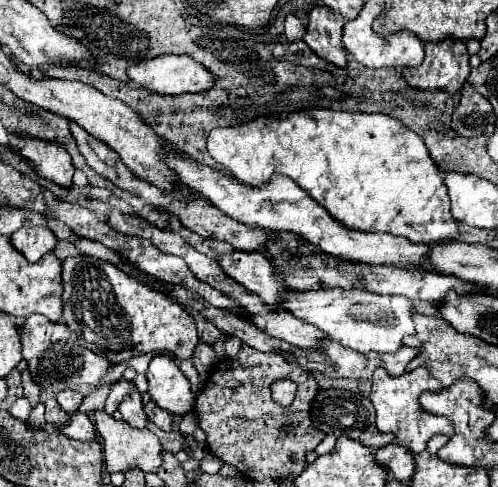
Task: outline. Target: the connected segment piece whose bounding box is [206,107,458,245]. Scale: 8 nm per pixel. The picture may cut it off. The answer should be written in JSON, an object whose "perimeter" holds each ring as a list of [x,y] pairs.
{"perimeter":[[[318,107],[280,115],[274,113],[232,127],[216,127],[210,131],[206,147],[208,153],[244,185],[266,185],[274,173],[290,177],[348,229],[382,231],[406,237],[412,243],[428,245],[458,237],[458,223],[450,213],[450,199],[440,167],[432,163],[420,135],[400,127],[400,123],[388,115]]]}

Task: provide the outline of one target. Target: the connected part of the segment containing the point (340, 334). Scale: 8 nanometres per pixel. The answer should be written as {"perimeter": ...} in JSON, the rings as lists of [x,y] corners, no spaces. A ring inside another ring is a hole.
{"perimeter":[[[320,289],[304,293],[292,291],[286,295],[286,301],[280,303],[280,307],[292,311],[294,317],[322,329],[332,341],[360,353],[394,353],[404,345],[402,339],[406,335],[414,335],[412,317],[416,315],[416,309],[410,299],[396,295],[382,297],[364,289]]]}

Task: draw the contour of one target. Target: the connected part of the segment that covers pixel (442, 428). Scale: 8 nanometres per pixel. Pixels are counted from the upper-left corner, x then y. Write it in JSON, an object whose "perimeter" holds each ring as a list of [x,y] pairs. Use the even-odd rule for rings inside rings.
{"perimeter":[[[422,367],[408,371],[400,377],[388,377],[384,369],[374,371],[370,401],[376,409],[376,429],[380,433],[394,433],[396,443],[400,447],[406,447],[414,455],[424,451],[424,447],[432,435],[436,435],[436,433],[452,435],[452,425],[448,423],[448,419],[440,419],[436,415],[428,415],[426,411],[420,411],[418,397],[424,391],[440,391],[440,383],[432,375],[428,375],[428,371],[424,371]]]}

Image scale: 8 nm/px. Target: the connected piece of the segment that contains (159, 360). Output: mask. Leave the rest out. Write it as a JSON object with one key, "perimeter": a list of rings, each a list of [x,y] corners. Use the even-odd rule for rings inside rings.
{"perimeter":[[[154,355],[146,371],[148,395],[164,411],[172,415],[186,415],[192,411],[194,395],[190,383],[180,367],[168,355]]]}

